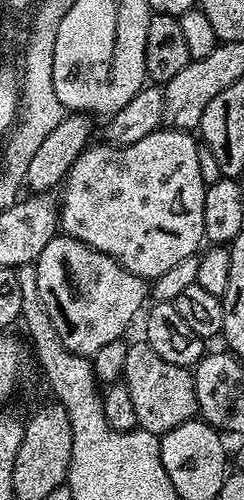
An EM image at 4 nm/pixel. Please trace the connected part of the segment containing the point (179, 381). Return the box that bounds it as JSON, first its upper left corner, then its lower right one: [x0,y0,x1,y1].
[121,343,199,434]

